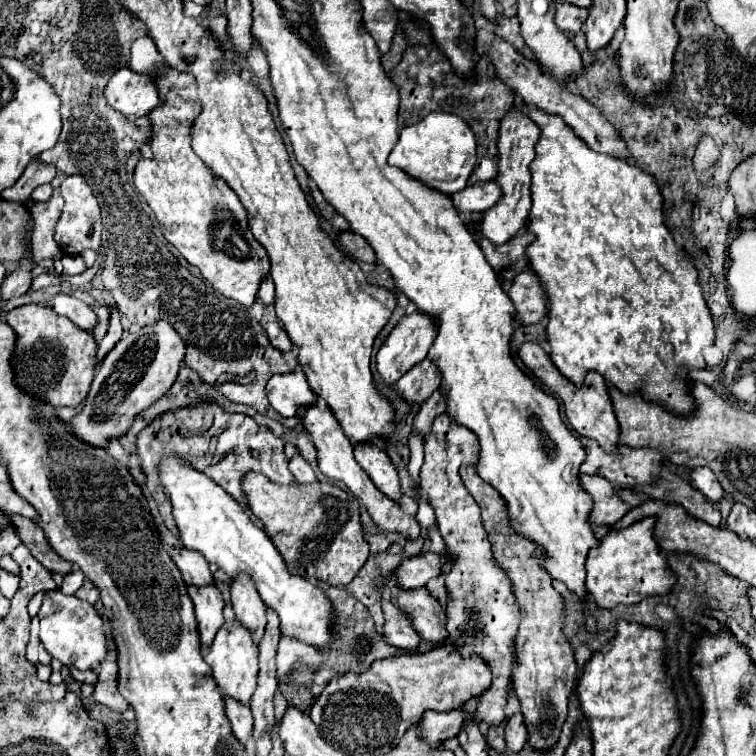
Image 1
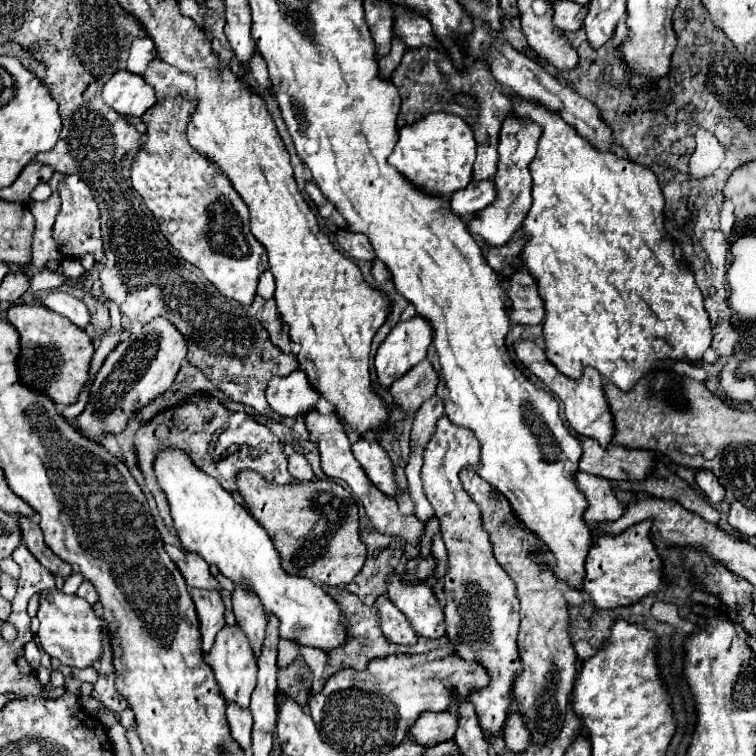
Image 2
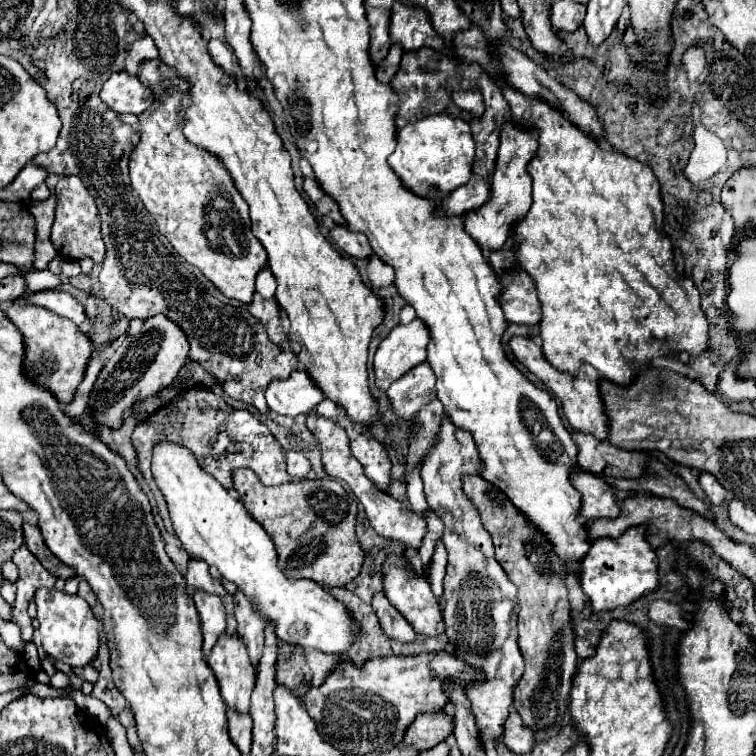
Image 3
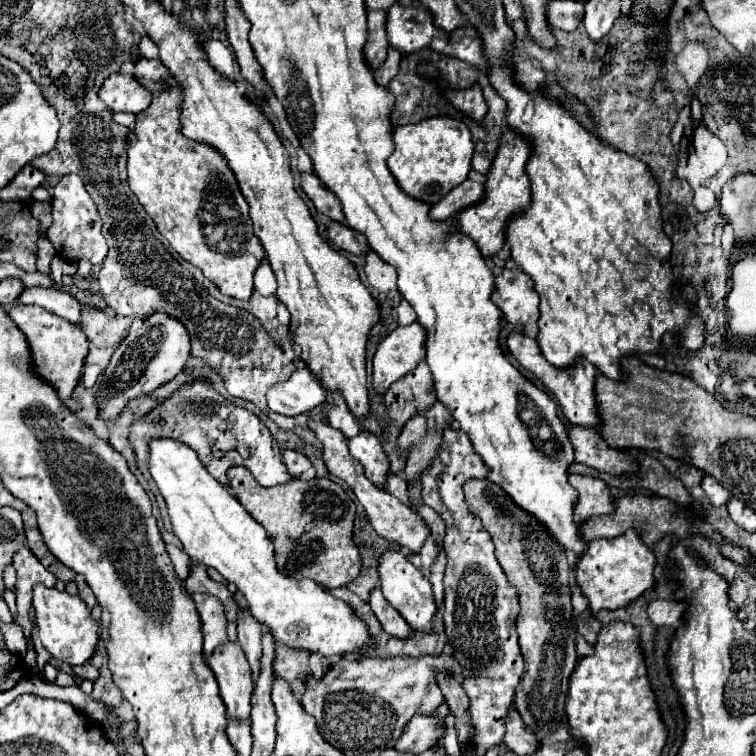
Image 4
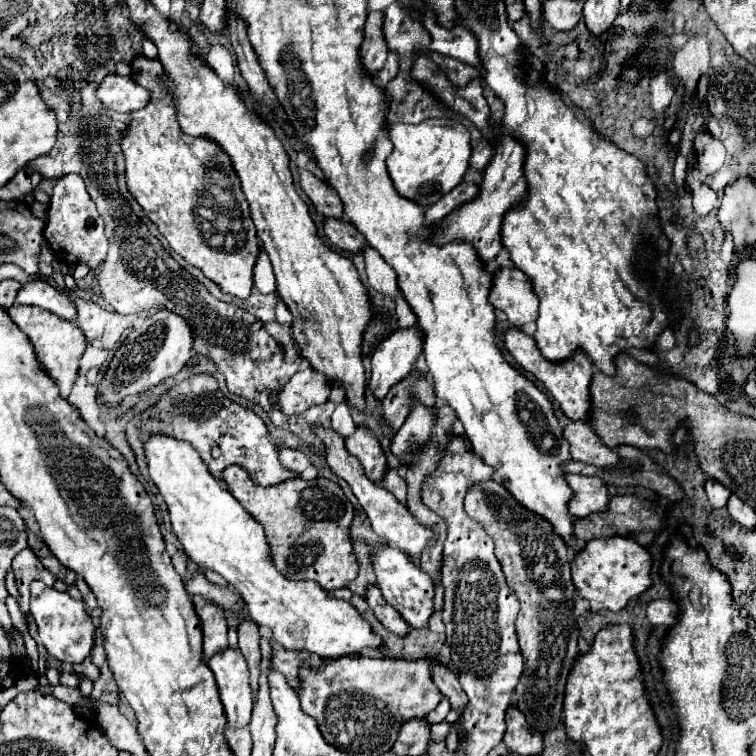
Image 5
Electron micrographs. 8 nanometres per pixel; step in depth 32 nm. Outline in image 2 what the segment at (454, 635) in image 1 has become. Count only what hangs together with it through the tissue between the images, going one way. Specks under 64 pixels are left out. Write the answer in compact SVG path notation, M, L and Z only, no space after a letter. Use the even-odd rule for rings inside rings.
M442 416L438 420L436 434L424 450L422 482L426 498L442 524L442 540L448 550L448 570L444 576L446 634L460 658L484 666L490 676L488 686L476 688L468 696L478 714L478 724L488 736L498 734L504 728L512 684L516 682L516 676L520 676L522 666L516 646L520 624L516 586L496 562L490 536L480 520L480 510L476 504L472 504L472 498L464 492L460 482L462 470L476 470L478 466L478 440L472 436L472 432L452 424L448 416Z

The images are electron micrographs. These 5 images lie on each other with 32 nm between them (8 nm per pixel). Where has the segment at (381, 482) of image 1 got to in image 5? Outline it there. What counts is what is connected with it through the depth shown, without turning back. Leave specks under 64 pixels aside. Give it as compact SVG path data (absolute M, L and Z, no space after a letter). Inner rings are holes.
M358 426L356 432L346 438L346 448L352 456L360 460L366 476L378 484L386 470L386 458L374 432L366 426Z

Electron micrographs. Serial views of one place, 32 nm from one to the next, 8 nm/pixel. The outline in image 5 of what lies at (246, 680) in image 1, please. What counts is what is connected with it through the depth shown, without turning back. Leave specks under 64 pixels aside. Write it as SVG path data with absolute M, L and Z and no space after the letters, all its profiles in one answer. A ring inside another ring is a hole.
M226 648L208 660L214 672L224 714L230 728L244 728L252 714L252 690L248 684L248 666L240 650Z

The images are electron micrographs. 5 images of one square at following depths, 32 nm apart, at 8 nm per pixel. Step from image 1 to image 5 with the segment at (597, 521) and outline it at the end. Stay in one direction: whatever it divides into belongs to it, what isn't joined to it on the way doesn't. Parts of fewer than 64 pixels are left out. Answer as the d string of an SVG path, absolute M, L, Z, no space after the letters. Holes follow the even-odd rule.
M566 474L568 486L572 486L574 496L568 502L568 512L572 518L586 518L592 512L606 510L608 506L608 490L602 478L596 476L580 476Z

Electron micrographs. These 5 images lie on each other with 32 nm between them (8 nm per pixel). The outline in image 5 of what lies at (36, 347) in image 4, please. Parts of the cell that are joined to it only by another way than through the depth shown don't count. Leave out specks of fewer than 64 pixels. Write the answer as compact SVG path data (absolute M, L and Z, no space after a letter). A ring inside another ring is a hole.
M14 304L8 308L10 318L16 322L16 326L30 338L36 356L40 360L40 364L48 370L48 374L56 380L56 384L60 386L60 394L64 398L68 398L72 384L76 380L76 372L78 372L78 360L86 348L86 340L84 334L80 332L80 328L74 322L68 322L60 316L56 316L54 312L48 312L40 306L22 306L22 304Z

